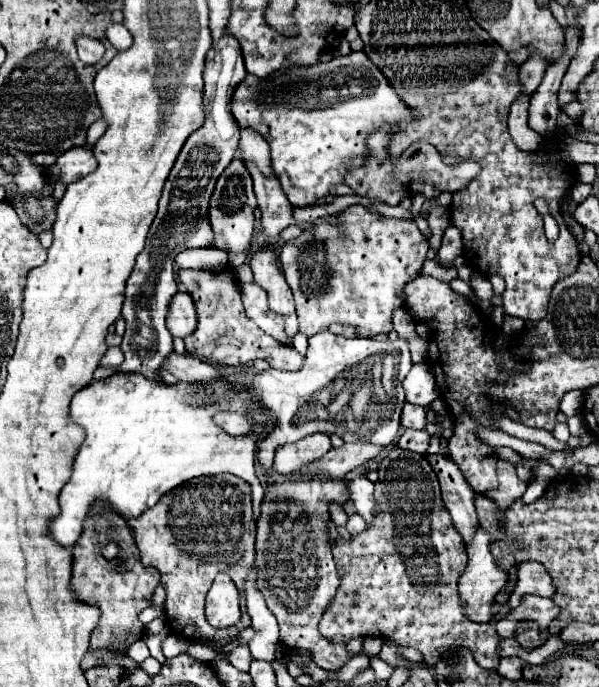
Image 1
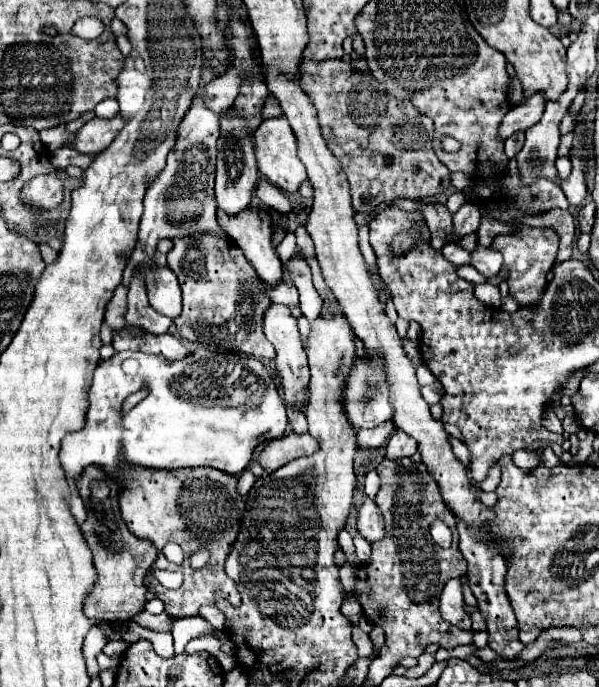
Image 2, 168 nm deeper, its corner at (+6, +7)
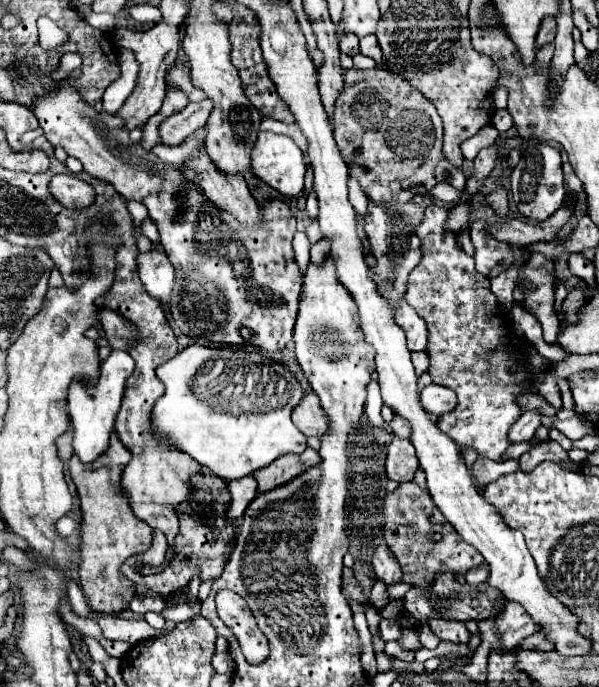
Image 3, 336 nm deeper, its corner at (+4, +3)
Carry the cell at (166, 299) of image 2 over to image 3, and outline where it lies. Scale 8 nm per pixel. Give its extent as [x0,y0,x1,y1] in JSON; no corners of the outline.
[138,249,176,305]

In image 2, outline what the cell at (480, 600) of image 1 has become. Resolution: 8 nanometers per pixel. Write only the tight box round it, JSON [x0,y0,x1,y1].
[440,579,470,631]

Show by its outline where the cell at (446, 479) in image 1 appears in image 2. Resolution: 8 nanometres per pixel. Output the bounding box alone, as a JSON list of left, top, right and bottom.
[458,519,524,661]

